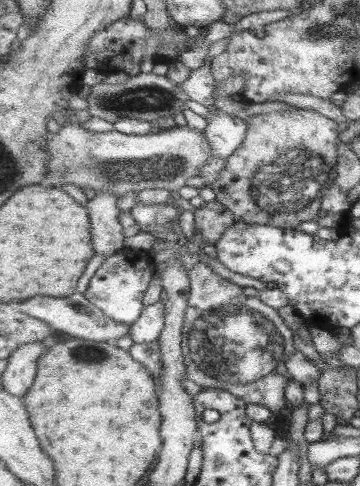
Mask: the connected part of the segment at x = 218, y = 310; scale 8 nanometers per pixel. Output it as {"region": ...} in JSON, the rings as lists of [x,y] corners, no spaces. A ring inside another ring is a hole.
{"region":[[[198,262],[189,270],[191,291],[189,307],[183,324],[183,344],[187,354],[187,379],[203,389],[226,389],[233,396],[250,404],[260,404],[278,414],[286,408],[292,408],[286,400],[287,361],[298,350],[295,333],[282,318],[279,309],[267,306],[258,299],[258,295],[244,295],[244,287],[237,286],[212,271],[206,264]]]}

